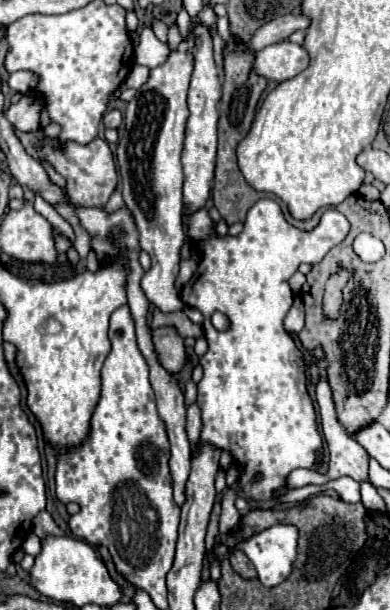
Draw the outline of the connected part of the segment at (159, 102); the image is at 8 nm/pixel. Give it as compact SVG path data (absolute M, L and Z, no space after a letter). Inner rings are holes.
M190 23L188 37L170 51L168 59L150 69L148 81L138 89L136 97L128 103L124 125L126 133L118 141L118 167L122 175L122 195L126 207L132 211L140 235L140 247L152 257L150 271L142 277L146 297L164 313L184 307L180 301L174 279L178 275L180 251L186 241L182 227L182 165L180 153L184 143L184 129L188 119L188 83L194 67L192 47L196 43L194 23Z

